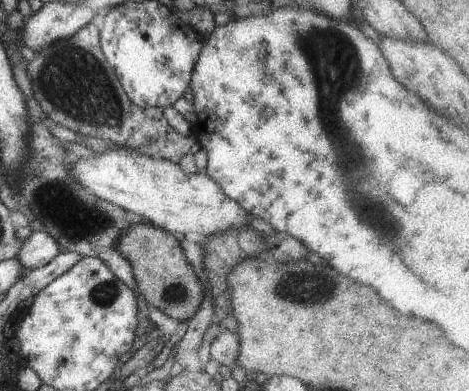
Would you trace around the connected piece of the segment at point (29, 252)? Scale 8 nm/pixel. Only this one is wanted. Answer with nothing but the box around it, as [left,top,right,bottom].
[16,231,61,270]

